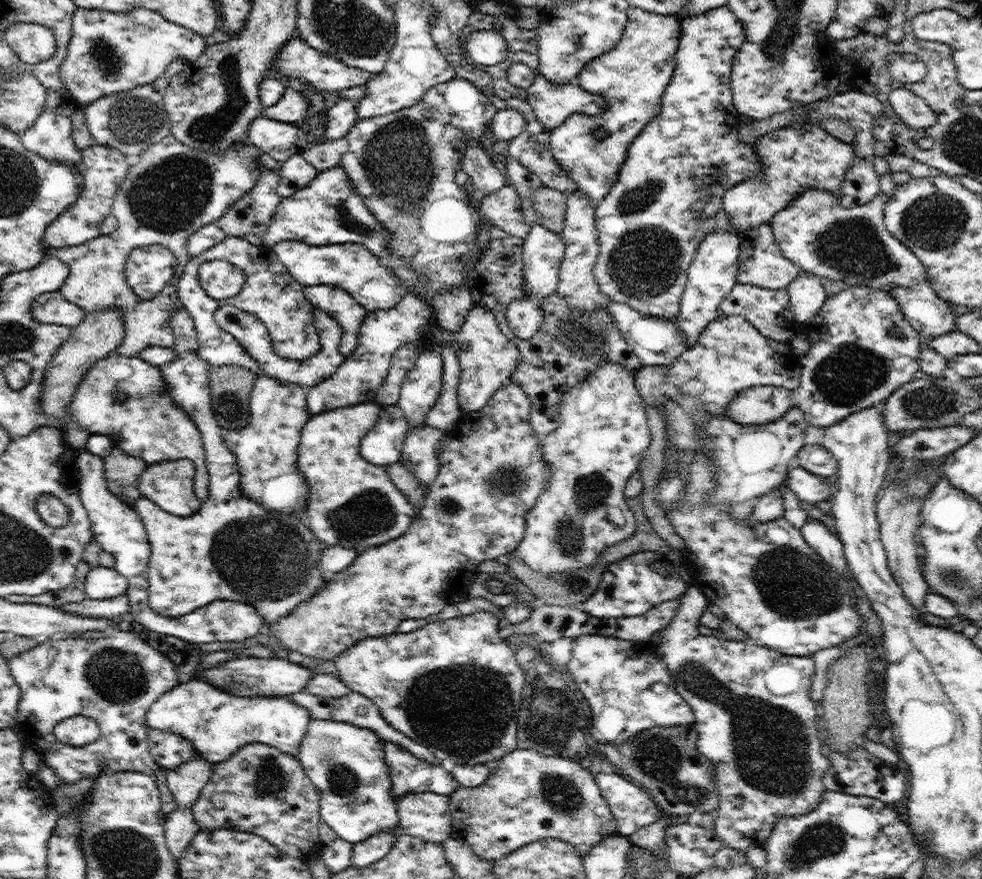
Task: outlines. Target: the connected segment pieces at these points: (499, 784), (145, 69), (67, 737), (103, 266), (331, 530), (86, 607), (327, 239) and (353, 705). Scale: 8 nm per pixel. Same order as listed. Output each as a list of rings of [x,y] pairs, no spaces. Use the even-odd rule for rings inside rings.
[[[516,748],[506,753],[500,760],[490,764],[488,778],[481,786],[459,787],[448,798],[452,814],[451,838],[460,840],[482,860],[500,860],[522,846],[544,841],[545,838],[570,843],[584,858],[604,838],[618,833],[616,820],[601,796],[595,775],[591,775],[589,770],[582,770],[582,766],[572,760],[544,756],[537,750]]]
[[[77,7],[72,21],[72,38],[59,77],[72,100],[87,106],[100,98],[154,82],[178,57],[195,61],[207,47],[200,34],[168,22],[160,13],[140,7],[126,12],[88,10]]]
[[[76,715],[60,721],[53,732],[60,742],[82,744],[98,738],[99,724],[94,719]]]
[[[170,132],[160,142],[150,145],[141,152],[140,160],[135,166],[129,168],[129,173],[120,185],[116,193],[112,214],[118,221],[118,228],[111,234],[100,235],[98,238],[89,240],[88,243],[80,246],[65,246],[54,248],[44,244],[44,255],[51,254],[59,258],[68,265],[68,278],[64,281],[60,291],[69,302],[88,312],[104,312],[116,307],[122,312],[124,320],[124,339],[114,352],[136,356],[150,347],[174,347],[174,332],[170,328],[170,317],[183,308],[180,298],[178,298],[177,284],[184,272],[186,263],[191,259],[191,254],[187,249],[187,242],[191,234],[206,226],[209,222],[214,223],[226,212],[226,209],[244,194],[248,194],[256,184],[259,177],[259,160],[257,156],[262,153],[258,146],[244,142],[243,144],[233,144],[223,152],[204,152],[191,148],[186,144],[178,142]],[[161,244],[166,246],[176,257],[176,266],[170,282],[152,298],[152,300],[140,300],[138,295],[128,286],[124,276],[125,262],[128,260],[130,252],[141,246]]]
[[[367,399],[356,405],[338,407],[311,415],[301,433],[298,446],[297,466],[310,487],[309,503],[302,520],[318,538],[323,547],[343,546],[352,548],[356,554],[362,554],[367,548],[380,546],[389,540],[402,536],[416,516],[415,506],[408,502],[390,480],[386,466],[376,466],[360,454],[360,444],[379,417],[382,406]]]
[[[127,593],[111,599],[94,600],[85,597],[82,602],[66,603],[58,606],[64,612],[79,614],[88,618],[113,618],[129,612],[130,605]]]
[[[339,164],[334,168],[329,168],[324,172],[319,172],[316,178],[312,182],[309,182],[304,188],[297,190],[292,196],[282,199],[282,202],[277,206],[276,212],[272,215],[269,222],[269,229],[264,234],[263,244],[269,247],[278,244],[282,240],[294,240],[303,242],[308,246],[326,246],[332,244],[344,244],[344,243],[358,243],[366,245],[368,250],[372,251],[379,260],[387,266],[394,274],[400,279],[400,282],[410,290],[410,292],[423,291],[427,289],[427,282],[425,280],[419,280],[417,274],[409,268],[409,264],[405,258],[399,258],[395,256],[387,242],[389,241],[389,232],[381,225],[379,220],[366,208],[364,199],[353,190],[351,182],[349,182],[348,175],[343,169],[343,166]]]
[[[305,689],[288,695],[293,702],[308,709],[311,719],[314,720],[335,720],[336,722],[347,722],[354,726],[364,727],[368,730],[373,730],[380,737],[380,740],[384,742],[395,742],[400,746],[403,746],[406,750],[409,750],[416,758],[425,760],[430,764],[441,764],[441,760],[429,749],[422,744],[414,742],[411,738],[408,738],[404,733],[396,730],[393,726],[390,726],[384,717],[379,712],[377,706],[364,695],[350,691],[346,696],[342,698],[320,698],[315,694],[310,694]]]

